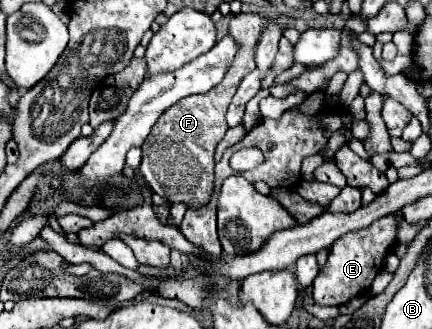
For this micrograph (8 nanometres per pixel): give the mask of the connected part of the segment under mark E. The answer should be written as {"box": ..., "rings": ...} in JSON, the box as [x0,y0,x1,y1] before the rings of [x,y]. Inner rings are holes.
{"box":[312,216,396,306],"rings":[[[394,216],[380,218],[372,222],[370,226],[366,226],[364,230],[356,230],[336,240],[330,250],[326,266],[322,268],[322,272],[316,276],[312,284],[314,302],[320,306],[340,306],[368,292],[372,280],[384,270],[382,262],[386,254],[394,248],[394,244],[396,244],[396,218]]]}

